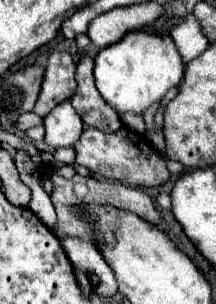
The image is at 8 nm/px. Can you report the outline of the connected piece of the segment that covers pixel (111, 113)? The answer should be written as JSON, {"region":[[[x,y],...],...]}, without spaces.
{"region":[[[84,55],[76,67],[78,91],[70,99],[70,103],[88,127],[96,127],[98,131],[104,133],[114,133],[122,127],[120,115],[108,103],[104,103],[102,95],[94,85],[92,69],[94,69],[94,61],[88,55]]]}

